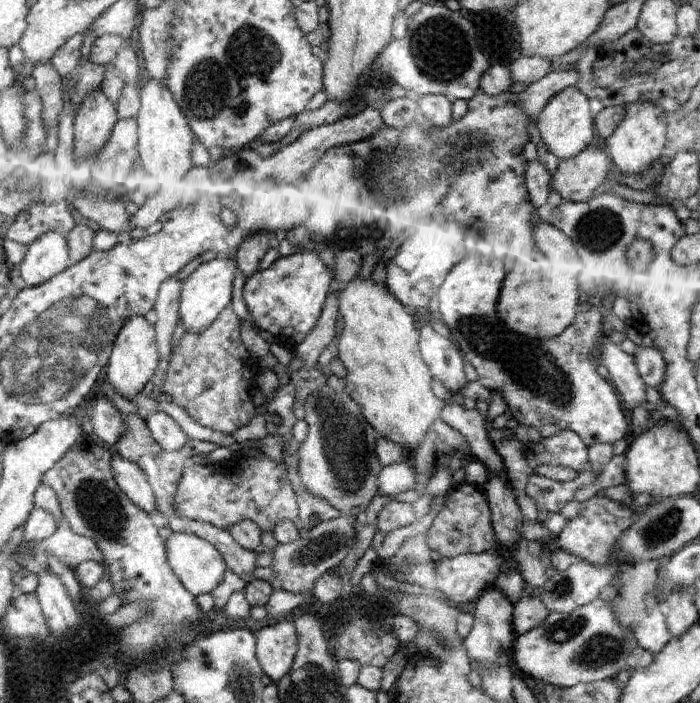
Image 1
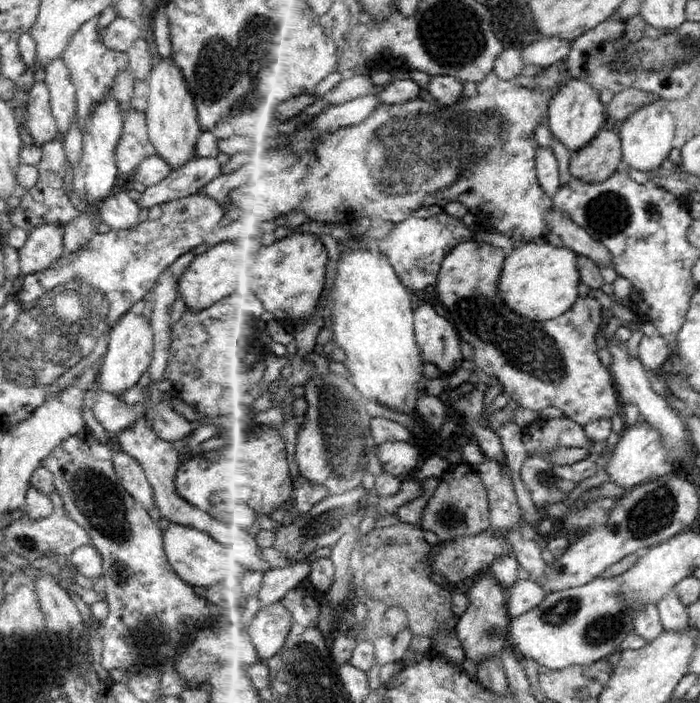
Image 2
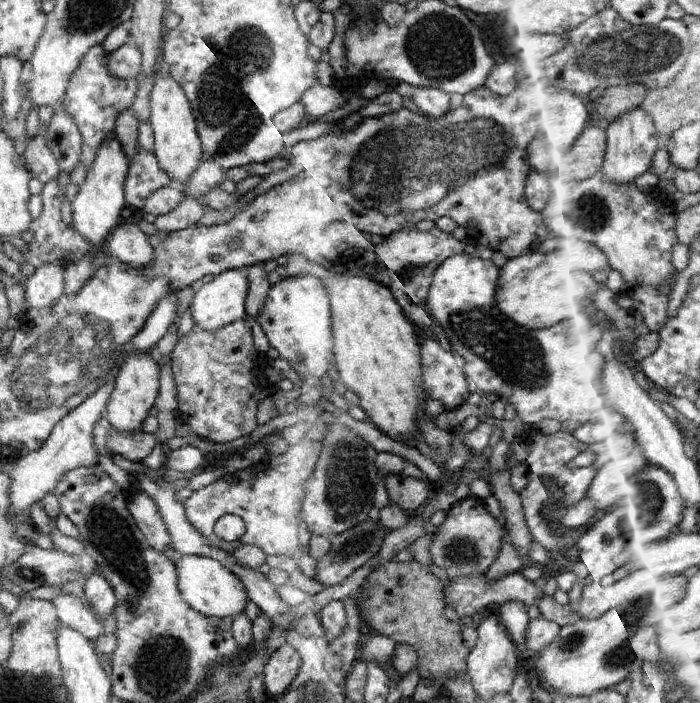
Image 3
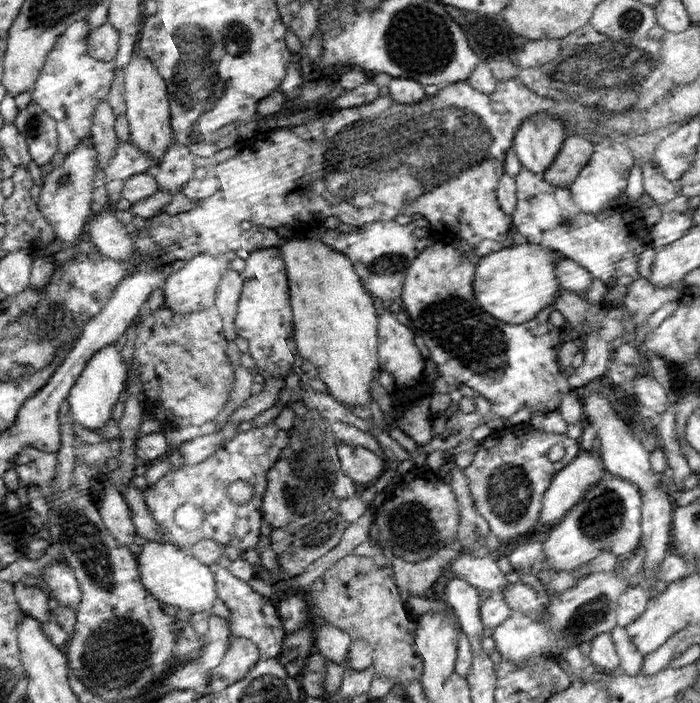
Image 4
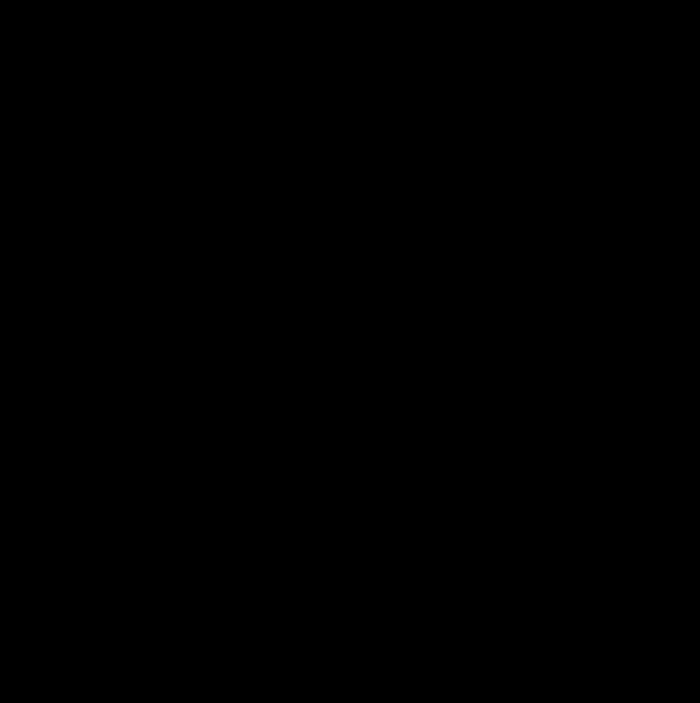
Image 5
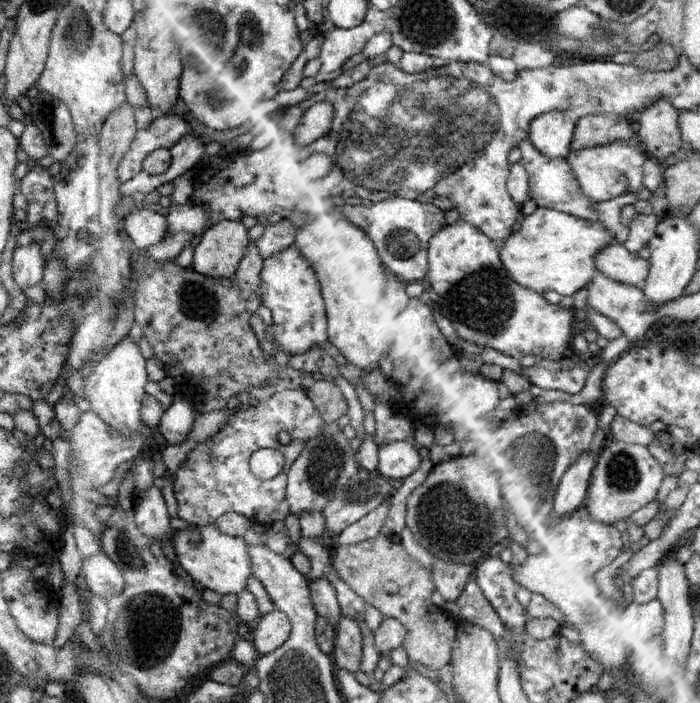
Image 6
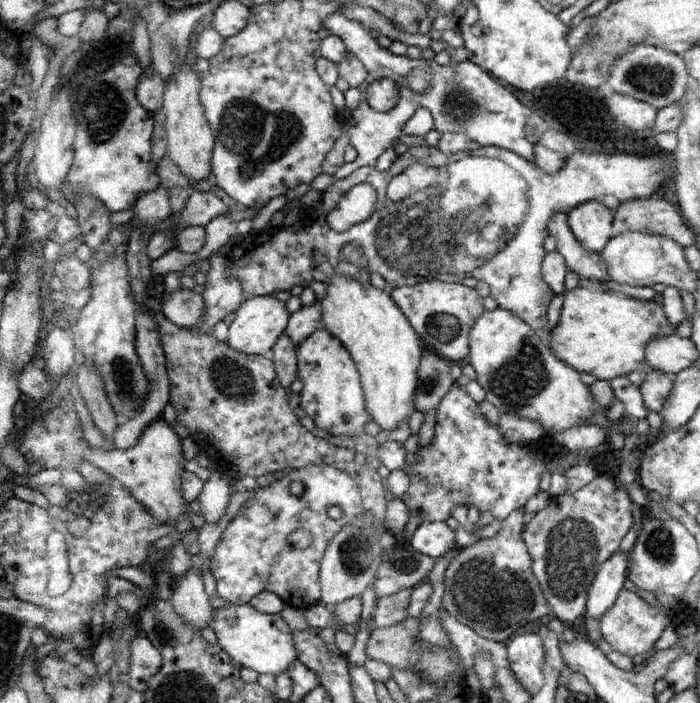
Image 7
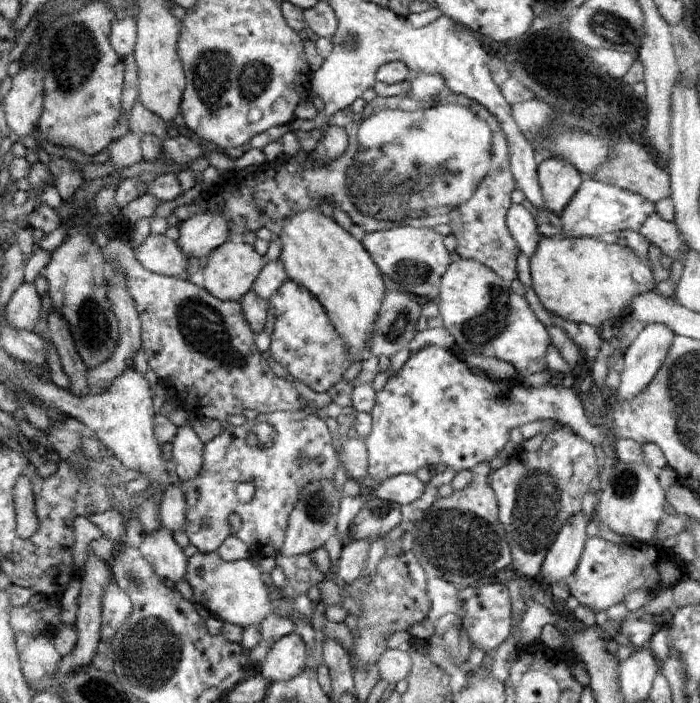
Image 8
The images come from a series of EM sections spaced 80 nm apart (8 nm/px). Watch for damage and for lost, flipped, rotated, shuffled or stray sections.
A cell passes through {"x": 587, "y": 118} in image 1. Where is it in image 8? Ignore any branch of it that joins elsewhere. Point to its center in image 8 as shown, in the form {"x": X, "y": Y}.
{"x": 559, "y": 180}

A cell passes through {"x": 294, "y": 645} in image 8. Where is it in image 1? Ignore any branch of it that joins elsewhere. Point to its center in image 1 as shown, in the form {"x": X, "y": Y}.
{"x": 277, "y": 643}

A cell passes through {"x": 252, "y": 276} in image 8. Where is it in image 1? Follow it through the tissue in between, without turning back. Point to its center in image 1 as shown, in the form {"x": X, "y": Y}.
{"x": 204, "y": 295}

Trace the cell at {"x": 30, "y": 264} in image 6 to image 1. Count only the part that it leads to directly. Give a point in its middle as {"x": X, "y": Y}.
{"x": 48, "y": 256}

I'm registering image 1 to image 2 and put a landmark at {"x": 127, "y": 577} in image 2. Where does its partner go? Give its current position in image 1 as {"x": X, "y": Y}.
{"x": 133, "y": 591}

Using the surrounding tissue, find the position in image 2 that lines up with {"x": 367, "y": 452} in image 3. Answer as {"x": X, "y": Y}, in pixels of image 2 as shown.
{"x": 360, "y": 416}

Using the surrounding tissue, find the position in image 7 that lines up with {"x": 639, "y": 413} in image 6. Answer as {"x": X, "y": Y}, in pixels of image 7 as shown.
{"x": 681, "y": 496}

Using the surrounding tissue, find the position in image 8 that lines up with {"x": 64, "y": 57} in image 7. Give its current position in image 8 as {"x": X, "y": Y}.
{"x": 36, "y": 1}

